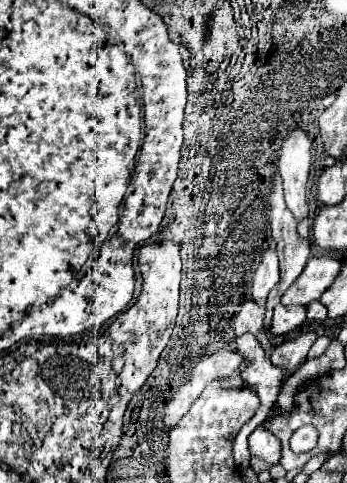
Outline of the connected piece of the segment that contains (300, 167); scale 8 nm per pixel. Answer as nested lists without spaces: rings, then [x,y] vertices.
[[[294,129],[284,139],[278,155],[278,169],[284,181],[286,205],[298,221],[308,215],[306,183],[310,173],[310,147],[312,141],[308,133],[302,129]]]

